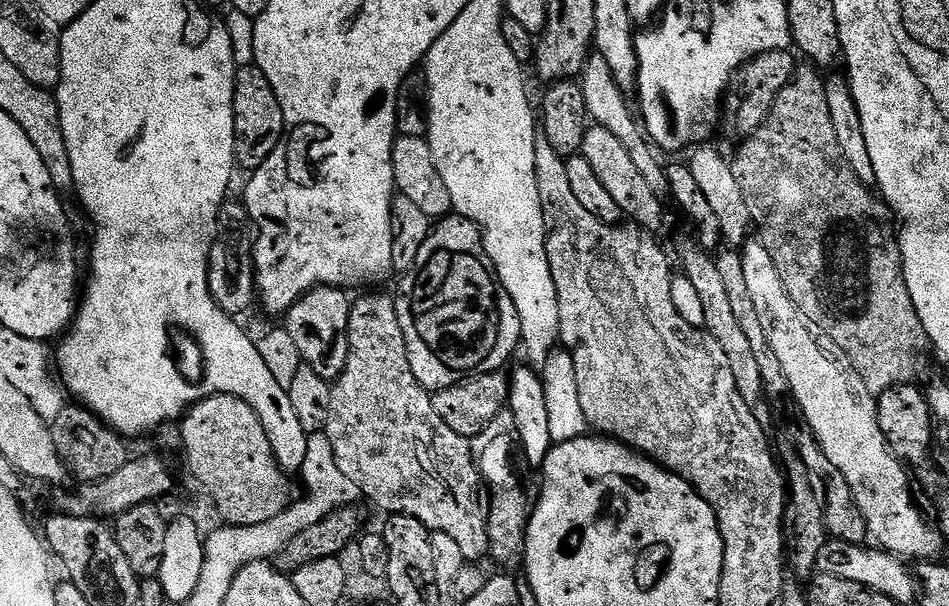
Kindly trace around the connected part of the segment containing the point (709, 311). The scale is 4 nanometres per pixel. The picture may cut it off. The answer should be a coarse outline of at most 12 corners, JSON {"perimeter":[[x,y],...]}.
{"perimeter":[[680,240],[683,275],[702,301],[704,328],[722,346],[757,420],[770,404],[762,370],[738,326],[715,259]]}

